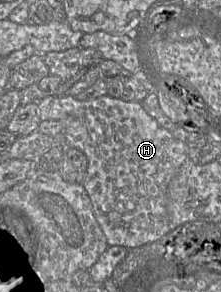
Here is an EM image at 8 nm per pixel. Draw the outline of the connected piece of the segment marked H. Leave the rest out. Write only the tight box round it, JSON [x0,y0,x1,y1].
[38,95,189,249]

